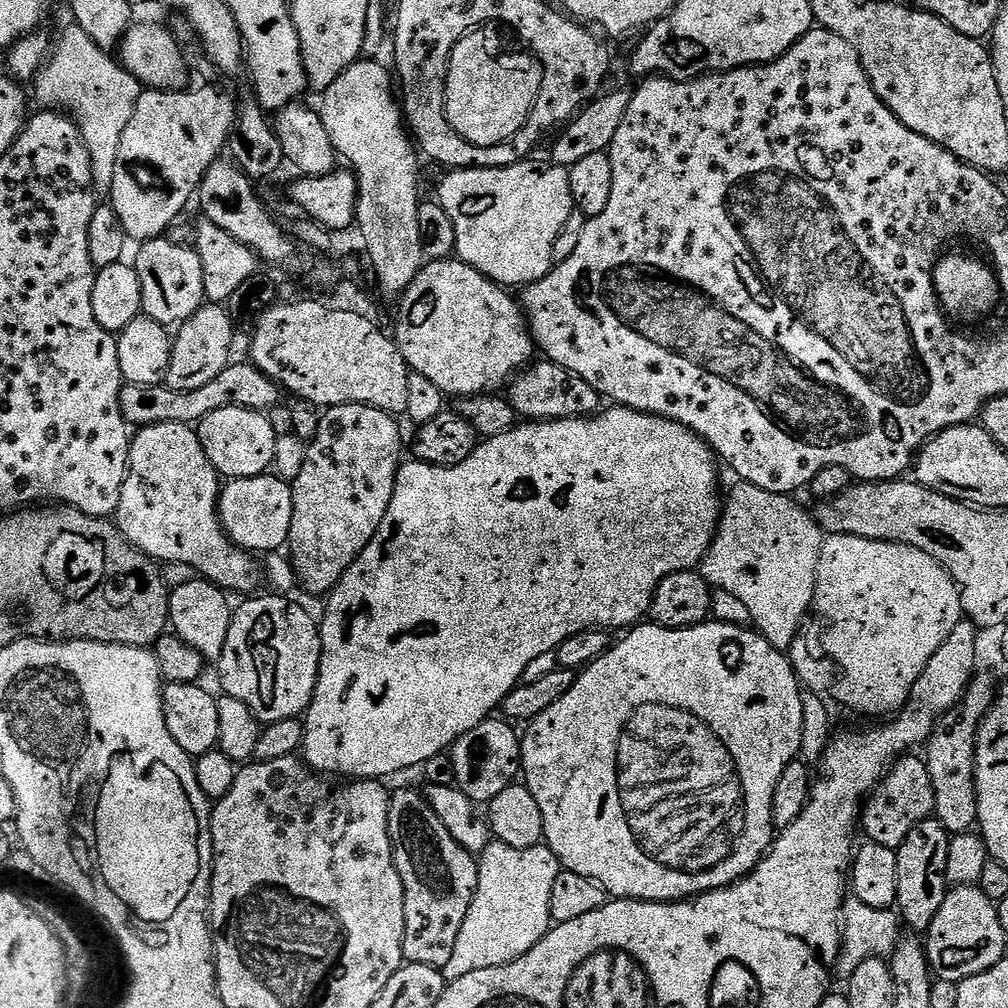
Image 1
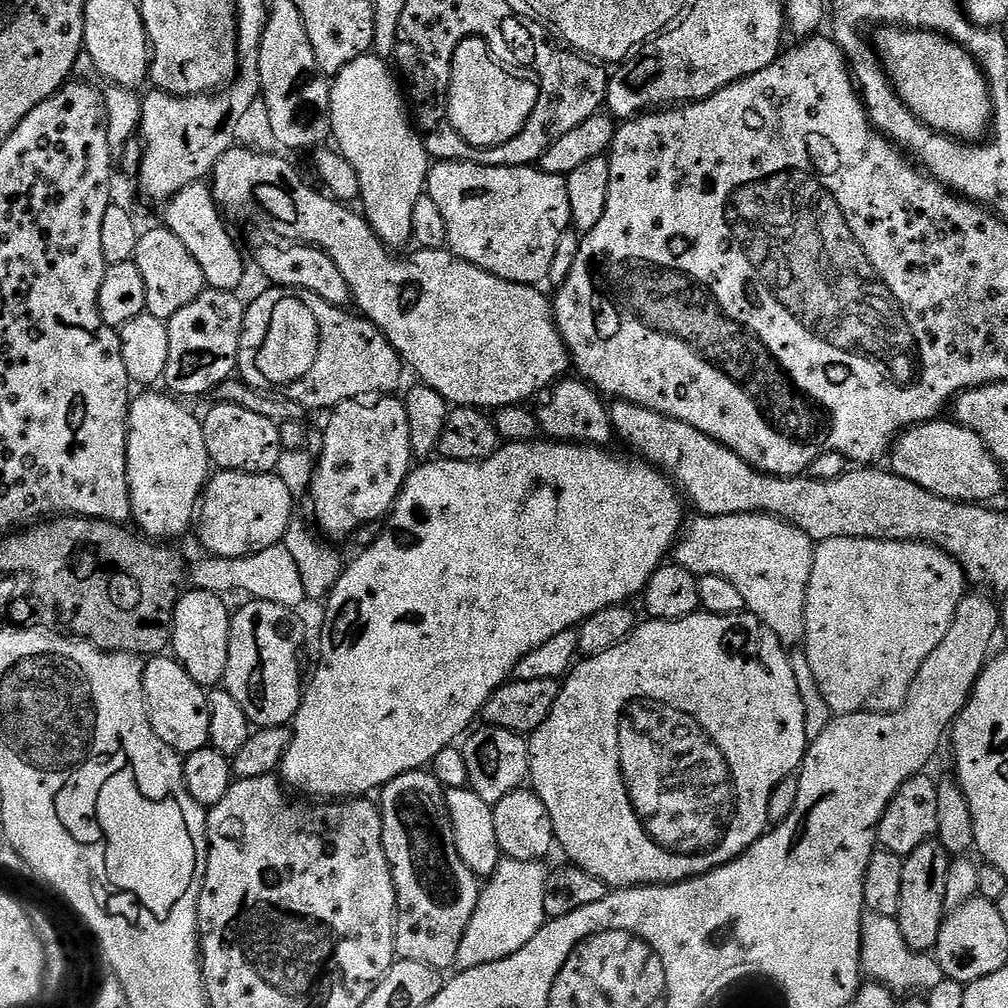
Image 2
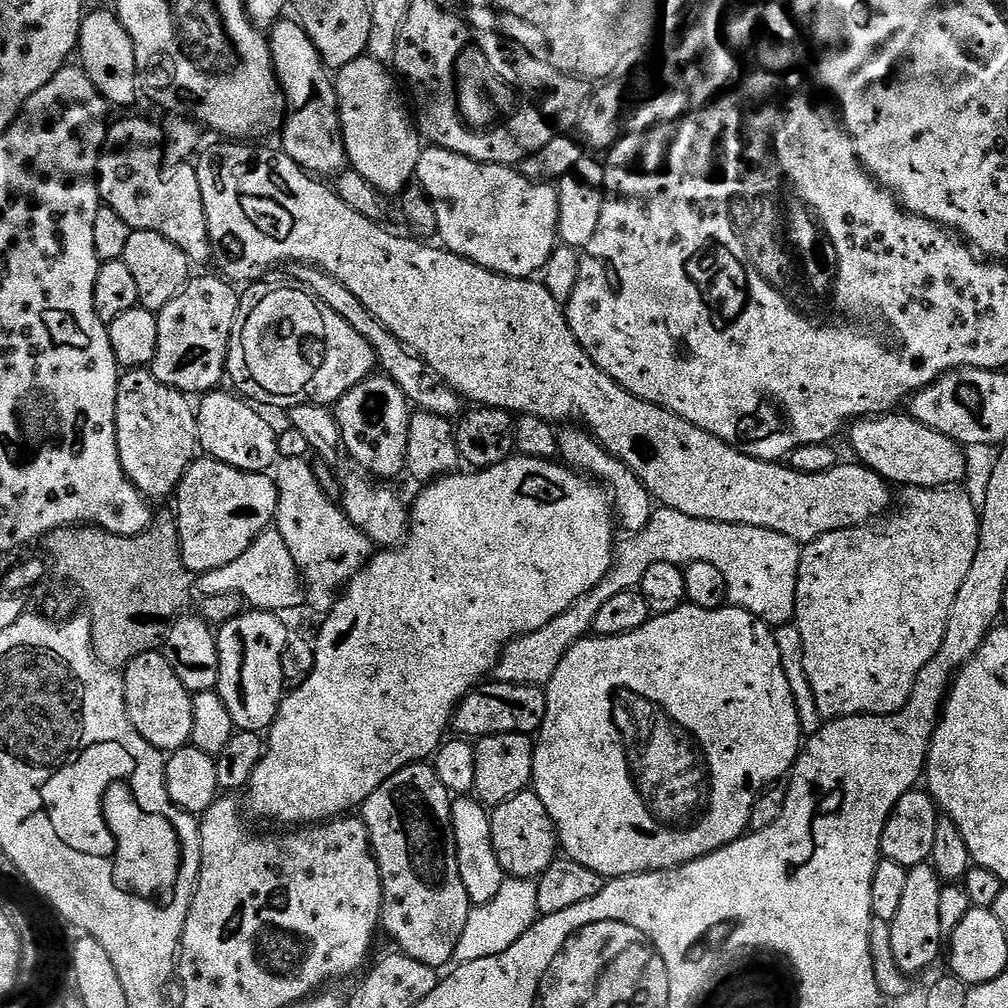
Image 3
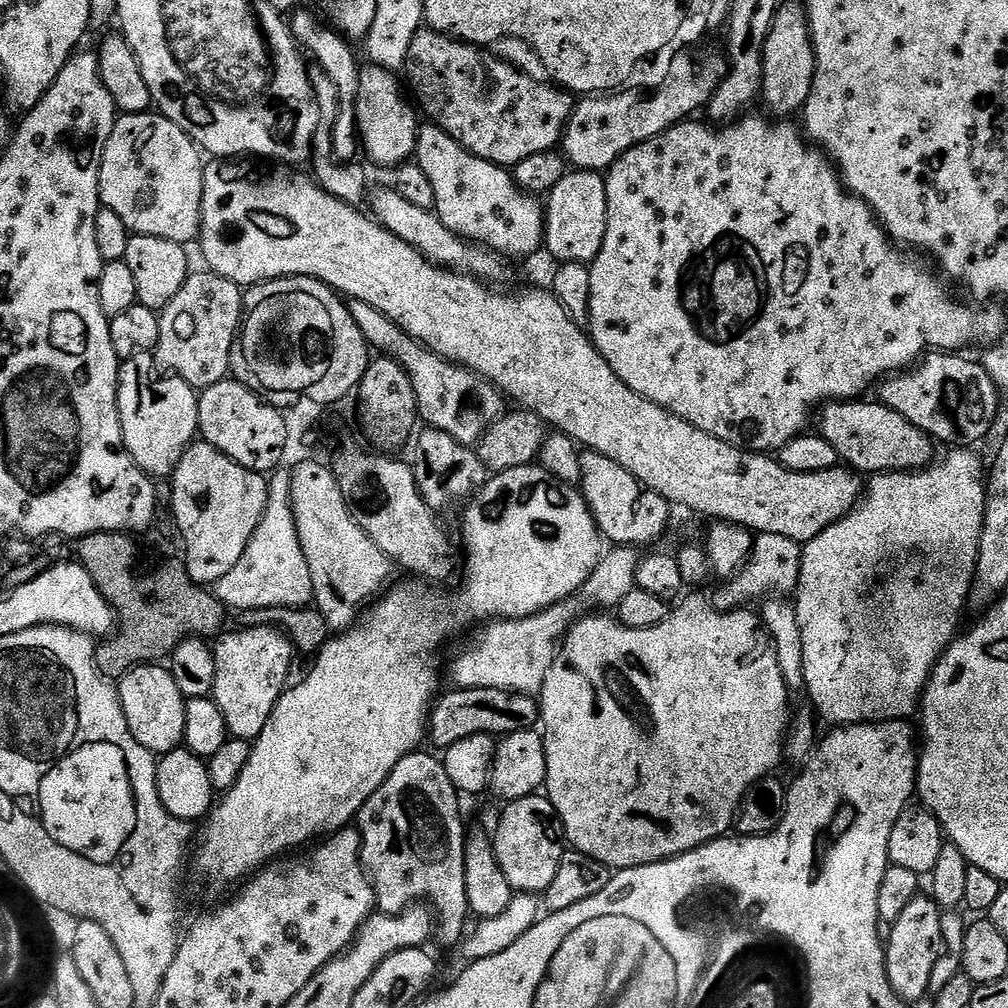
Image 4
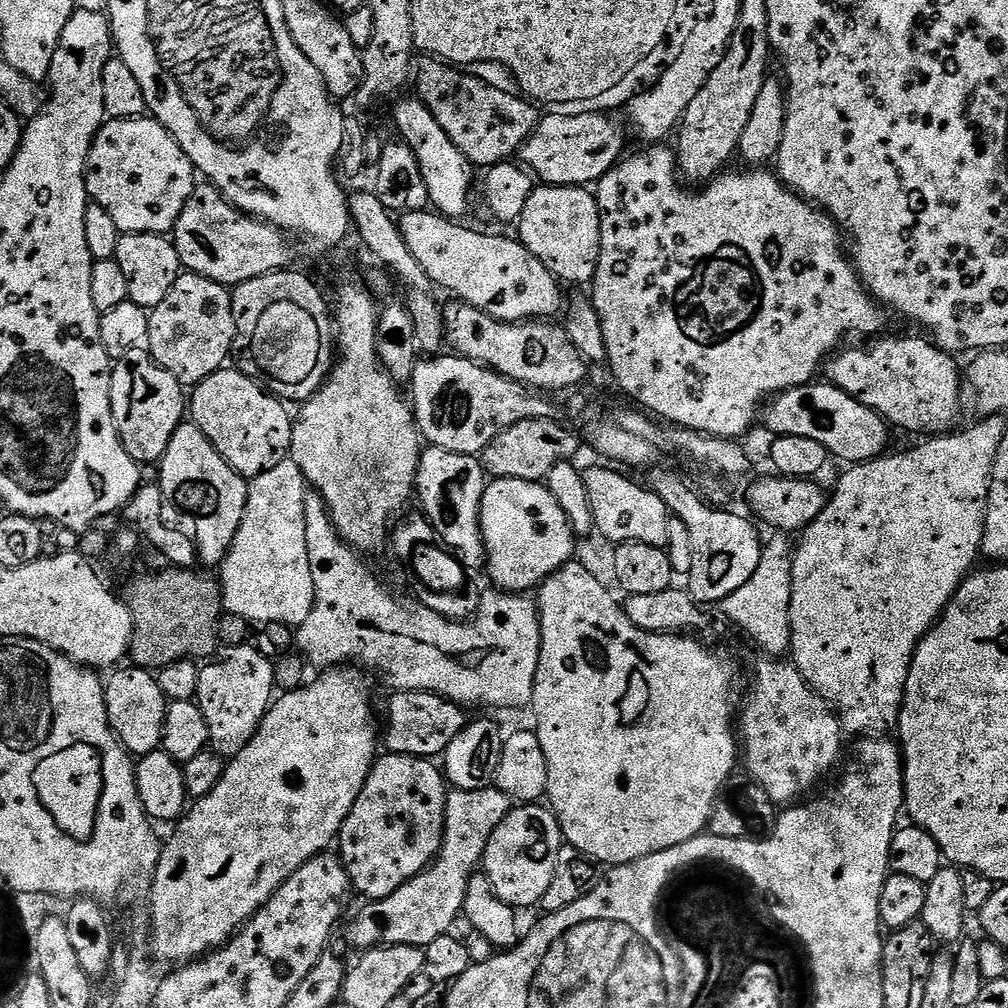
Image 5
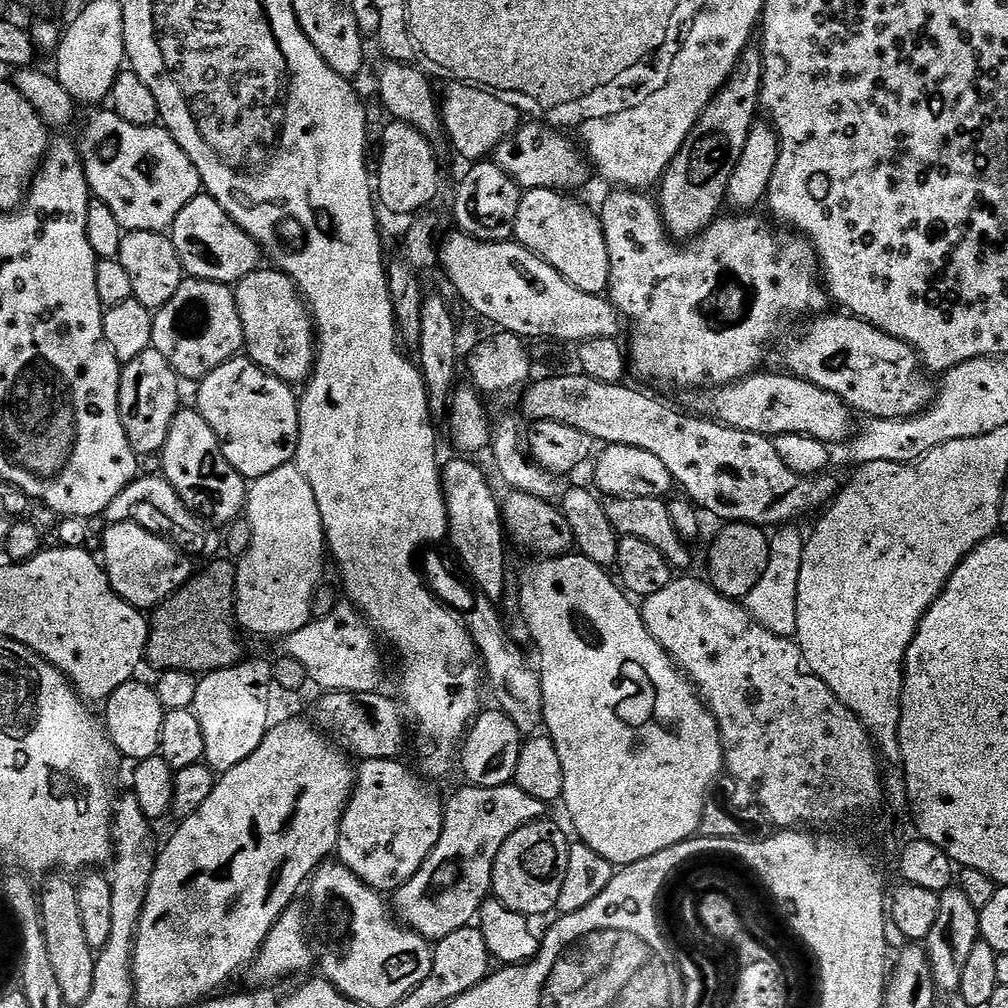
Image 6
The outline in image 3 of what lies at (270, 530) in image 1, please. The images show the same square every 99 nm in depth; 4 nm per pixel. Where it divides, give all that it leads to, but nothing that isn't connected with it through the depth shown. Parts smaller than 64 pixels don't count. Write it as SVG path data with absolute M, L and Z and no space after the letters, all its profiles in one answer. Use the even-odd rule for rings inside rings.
M197 458L176 487L174 523L180 531L180 553L193 574L213 572L242 558L276 518L278 490L271 475L243 472L220 460Z

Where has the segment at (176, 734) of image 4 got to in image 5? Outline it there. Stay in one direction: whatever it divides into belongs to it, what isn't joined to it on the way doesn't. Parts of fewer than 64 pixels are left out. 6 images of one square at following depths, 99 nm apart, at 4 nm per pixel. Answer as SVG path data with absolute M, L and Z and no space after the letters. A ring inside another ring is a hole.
M121 667L109 675L112 677L107 677L104 697L108 707L108 720L112 723L117 738L133 757L139 758L148 752L157 751L163 745L169 701L162 694L155 675L149 669L127 667Z

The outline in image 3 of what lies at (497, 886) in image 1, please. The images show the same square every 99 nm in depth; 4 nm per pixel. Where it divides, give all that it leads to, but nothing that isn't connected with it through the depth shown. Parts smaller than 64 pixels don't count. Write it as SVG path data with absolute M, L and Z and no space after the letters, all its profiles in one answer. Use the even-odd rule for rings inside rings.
M505 879L502 890L490 902L473 907L466 930L462 930L462 938L458 938L458 950L455 963L469 964L478 958L490 958L494 954L502 954L502 950L510 950L526 930L530 930L540 916L538 906L537 881Z

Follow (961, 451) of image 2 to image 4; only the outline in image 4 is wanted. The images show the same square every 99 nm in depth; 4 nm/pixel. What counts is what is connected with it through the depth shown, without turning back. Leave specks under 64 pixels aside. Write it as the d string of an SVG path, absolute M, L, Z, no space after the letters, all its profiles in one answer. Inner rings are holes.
M859 399L833 400L819 409L818 435L834 446L837 457L849 469L857 473L879 474L881 472L914 472L933 463L934 441L918 426L906 422L902 414L890 410L882 402L860 404Z

